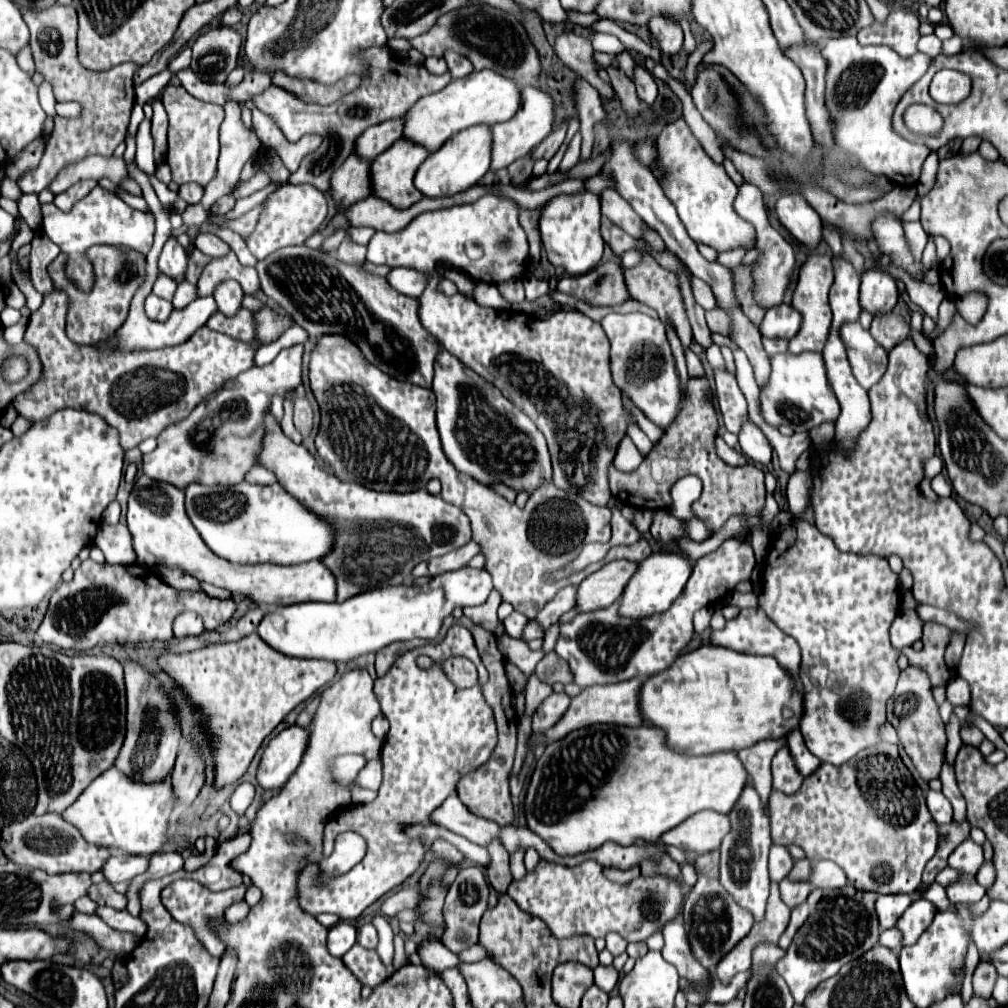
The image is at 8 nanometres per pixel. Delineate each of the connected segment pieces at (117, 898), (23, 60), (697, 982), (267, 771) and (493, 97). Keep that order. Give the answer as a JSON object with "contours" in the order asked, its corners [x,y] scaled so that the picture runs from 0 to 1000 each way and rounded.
{"contours":[[[[106,874],[90,878],[88,884],[86,884],[86,890],[92,892],[96,898],[106,898],[106,900],[112,900],[112,902],[124,902],[124,888],[116,886],[110,880],[110,876],[106,876]]],[[[25,47],[25,49],[17,55],[17,63],[19,63],[19,66],[21,66],[25,72],[29,72],[29,74],[35,72],[35,64],[33,64],[33,57],[31,57],[29,47]]],[[[676,902],[672,910],[658,920],[658,930],[660,930],[660,938],[656,945],[660,953],[670,957],[670,961],[674,963],[674,969],[684,973],[687,979],[684,984],[680,985],[682,994],[695,998],[699,994],[698,986],[703,981],[701,973],[705,973],[705,965],[697,961],[697,957],[693,957],[693,953],[688,949],[682,926],[678,922]]],[[[291,719],[267,735],[255,763],[255,777],[261,783],[275,785],[285,777],[305,743],[305,731],[305,723]]],[[[479,68],[467,72],[459,78],[447,80],[441,88],[418,96],[402,114],[400,136],[408,142],[420,144],[426,152],[432,152],[447,134],[467,126],[467,124],[489,124],[509,116],[511,108],[515,108],[517,90],[503,76],[495,76],[495,72]]]]}

